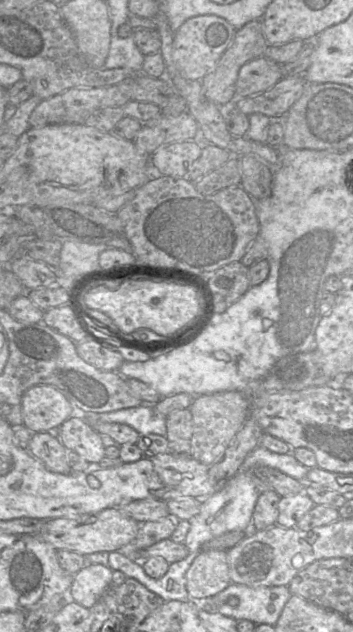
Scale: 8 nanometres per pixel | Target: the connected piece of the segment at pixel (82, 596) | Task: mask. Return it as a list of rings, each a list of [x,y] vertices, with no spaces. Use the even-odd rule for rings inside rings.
[[[102,564],[83,567],[72,579],[70,600],[83,607],[92,607],[112,584],[113,570]]]

